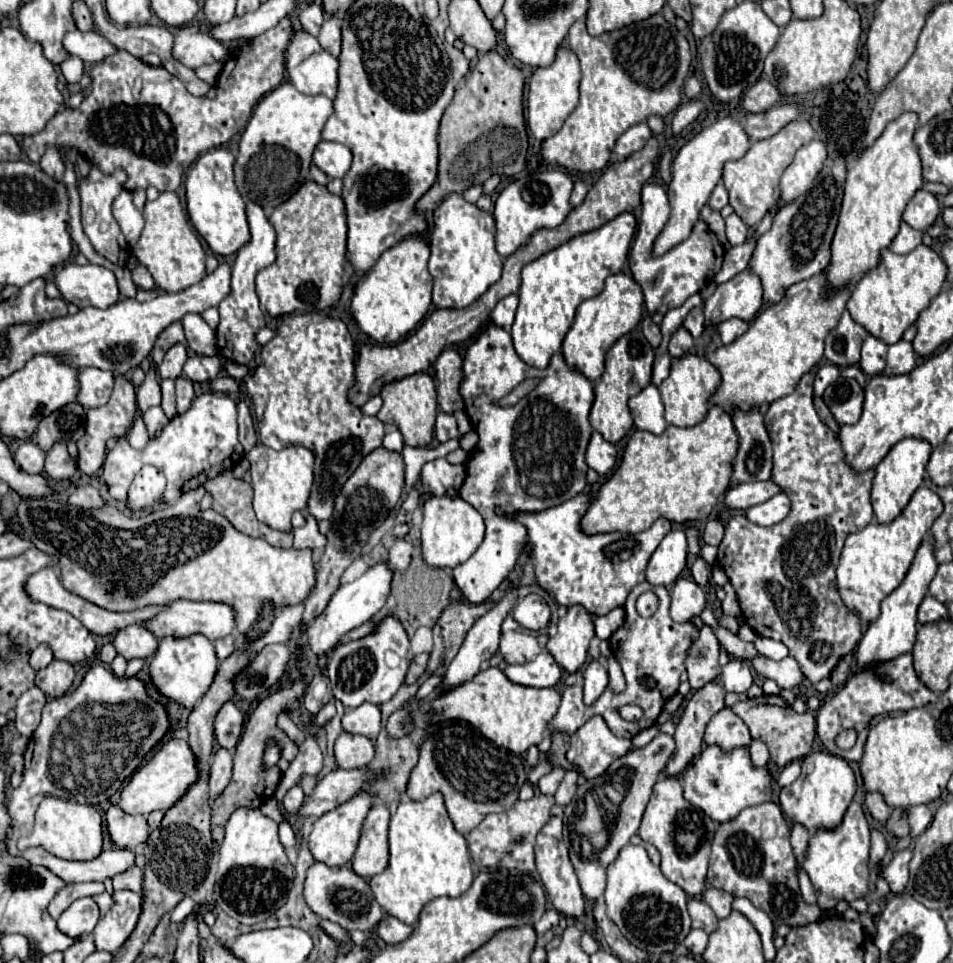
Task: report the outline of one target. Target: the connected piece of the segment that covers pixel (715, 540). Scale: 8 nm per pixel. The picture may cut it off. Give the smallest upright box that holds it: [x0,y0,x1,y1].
[702,519,724,545]

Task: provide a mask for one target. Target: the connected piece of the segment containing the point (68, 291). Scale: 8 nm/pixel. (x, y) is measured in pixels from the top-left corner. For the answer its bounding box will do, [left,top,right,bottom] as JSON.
[54,263,120,309]

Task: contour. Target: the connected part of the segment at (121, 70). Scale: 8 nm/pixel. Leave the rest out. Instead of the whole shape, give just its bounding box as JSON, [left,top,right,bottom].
[20,51,284,191]

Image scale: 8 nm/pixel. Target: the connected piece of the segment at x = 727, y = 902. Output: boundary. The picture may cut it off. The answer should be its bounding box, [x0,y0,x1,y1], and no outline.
[702,887,732,919]

